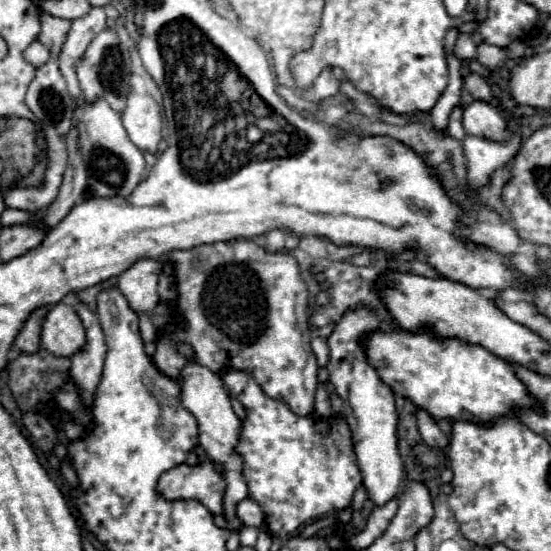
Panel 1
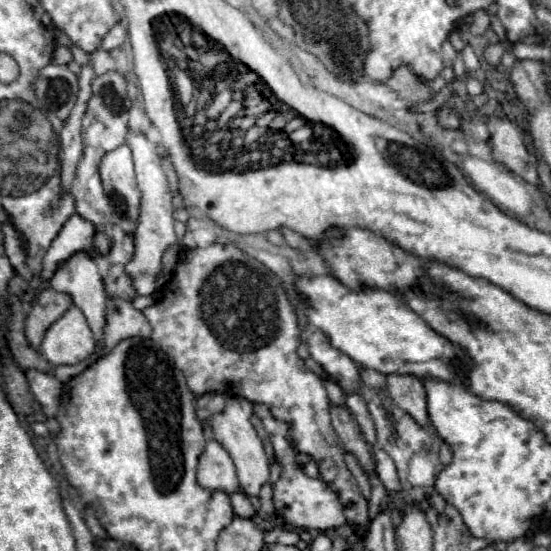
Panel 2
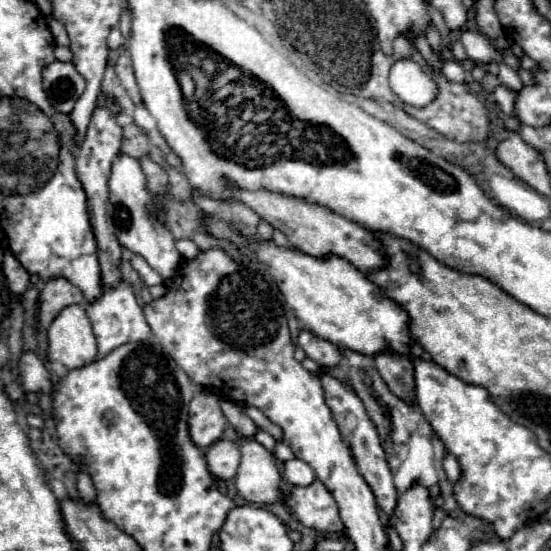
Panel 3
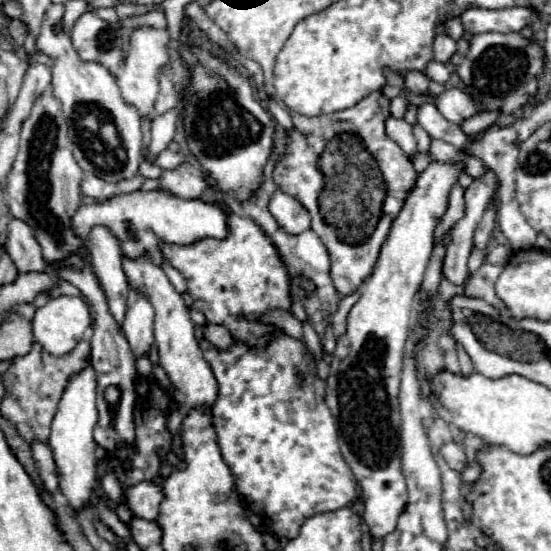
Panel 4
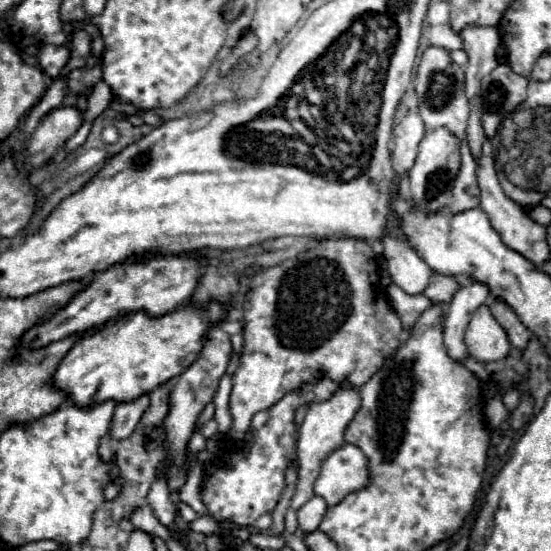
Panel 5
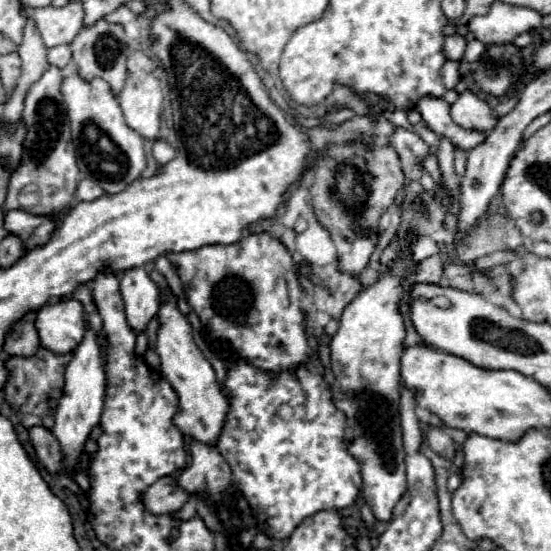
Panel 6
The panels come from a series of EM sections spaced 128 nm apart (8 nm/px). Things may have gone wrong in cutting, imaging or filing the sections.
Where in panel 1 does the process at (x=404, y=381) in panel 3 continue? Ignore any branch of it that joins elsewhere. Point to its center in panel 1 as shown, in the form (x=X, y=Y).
(x=431, y=433)

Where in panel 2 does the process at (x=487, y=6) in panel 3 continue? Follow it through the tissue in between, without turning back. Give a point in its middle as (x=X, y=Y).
(x=483, y=20)

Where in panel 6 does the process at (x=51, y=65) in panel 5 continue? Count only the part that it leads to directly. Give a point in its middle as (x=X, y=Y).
(x=475, y=50)

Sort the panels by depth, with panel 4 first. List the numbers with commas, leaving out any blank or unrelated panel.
4, 6, 1, 5, 2, 3

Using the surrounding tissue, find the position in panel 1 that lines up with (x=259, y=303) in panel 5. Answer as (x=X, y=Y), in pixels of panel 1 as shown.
(x=291, y=303)

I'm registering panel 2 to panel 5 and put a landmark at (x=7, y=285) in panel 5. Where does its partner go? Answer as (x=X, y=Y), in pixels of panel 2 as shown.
(x=543, y=285)

